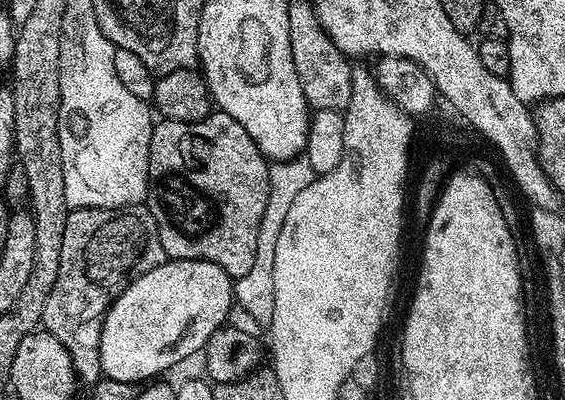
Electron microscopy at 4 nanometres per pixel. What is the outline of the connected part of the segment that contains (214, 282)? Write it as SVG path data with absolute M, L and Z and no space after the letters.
M169 258L151 272L143 272L105 314L99 340L102 375L145 384L184 358L200 355L213 333L230 321L229 309L235 306L233 284L234 279L211 260Z

